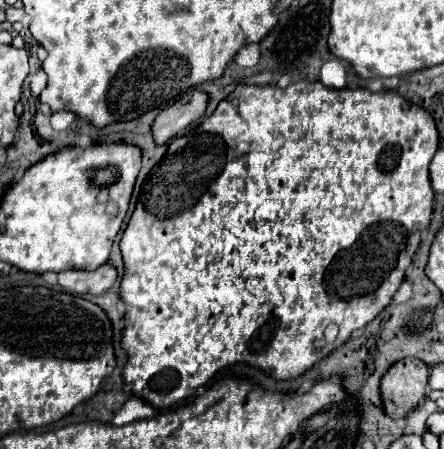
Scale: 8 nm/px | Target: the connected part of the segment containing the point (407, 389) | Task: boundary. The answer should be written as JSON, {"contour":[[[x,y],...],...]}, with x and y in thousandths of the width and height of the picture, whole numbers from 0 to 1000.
{"contour":[[[914,795],[878,813],[856,849],[860,911],[874,929],[910,933],[959,884],[964,822],[937,795]]]}

